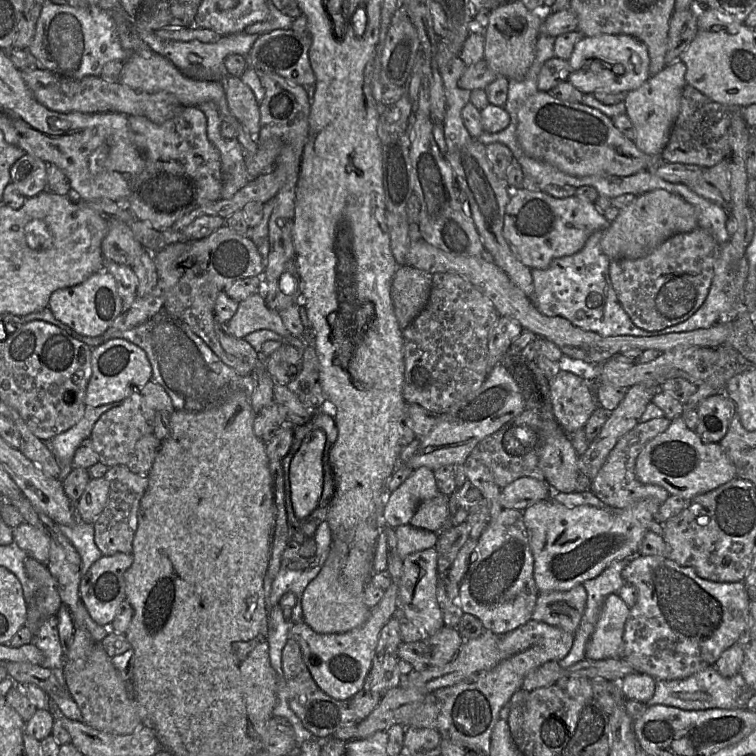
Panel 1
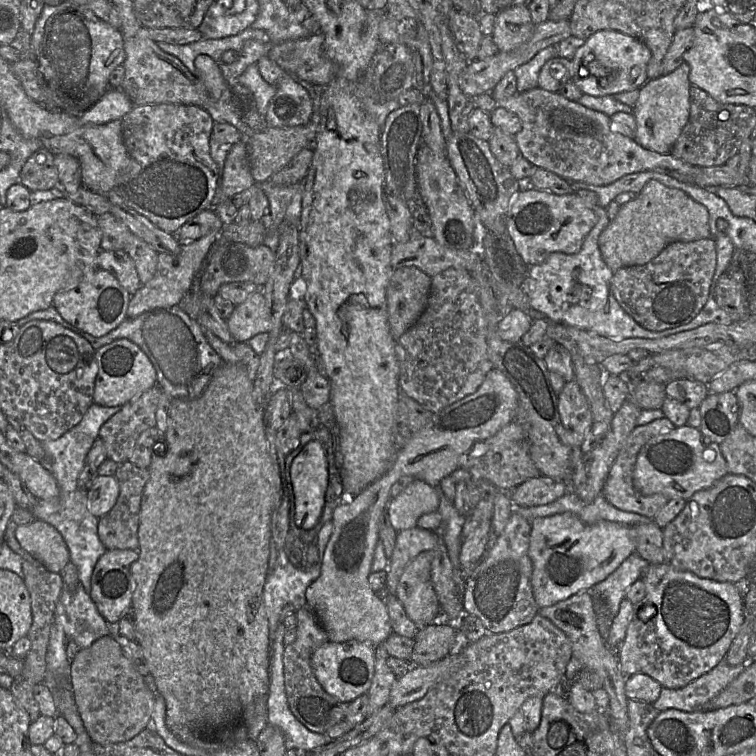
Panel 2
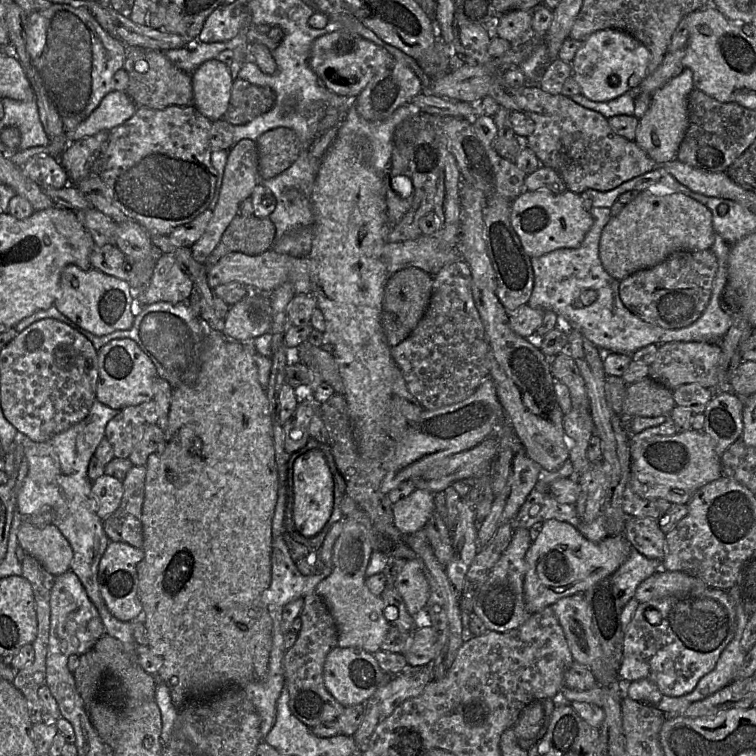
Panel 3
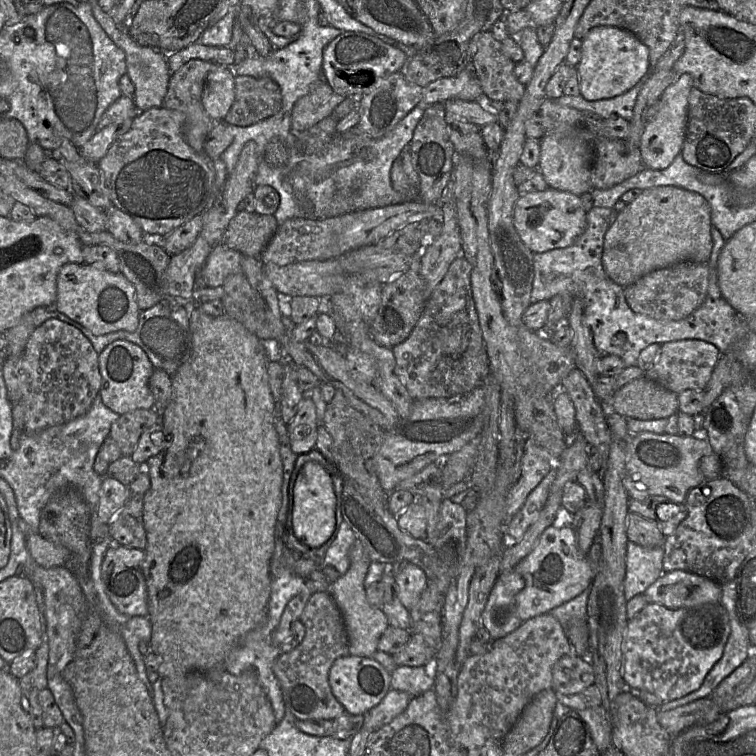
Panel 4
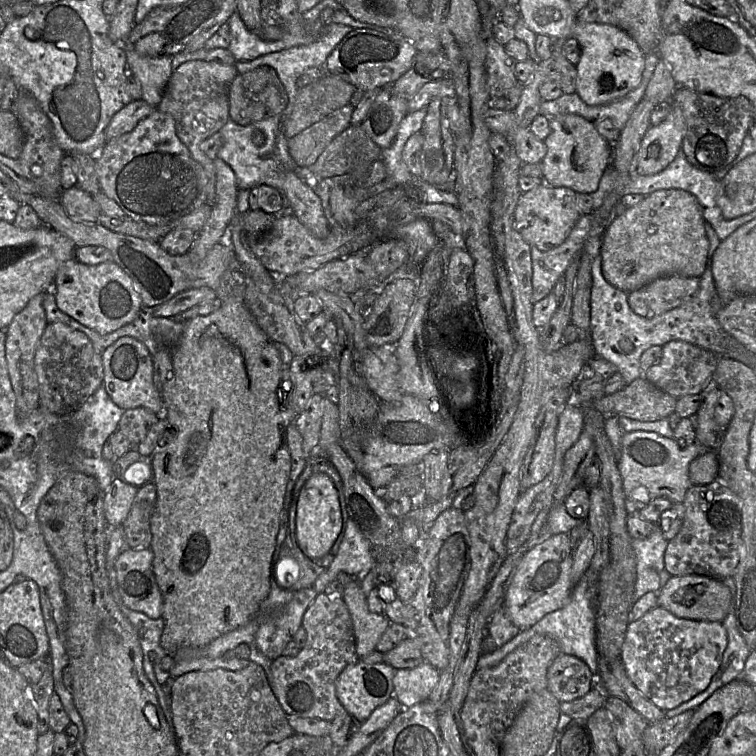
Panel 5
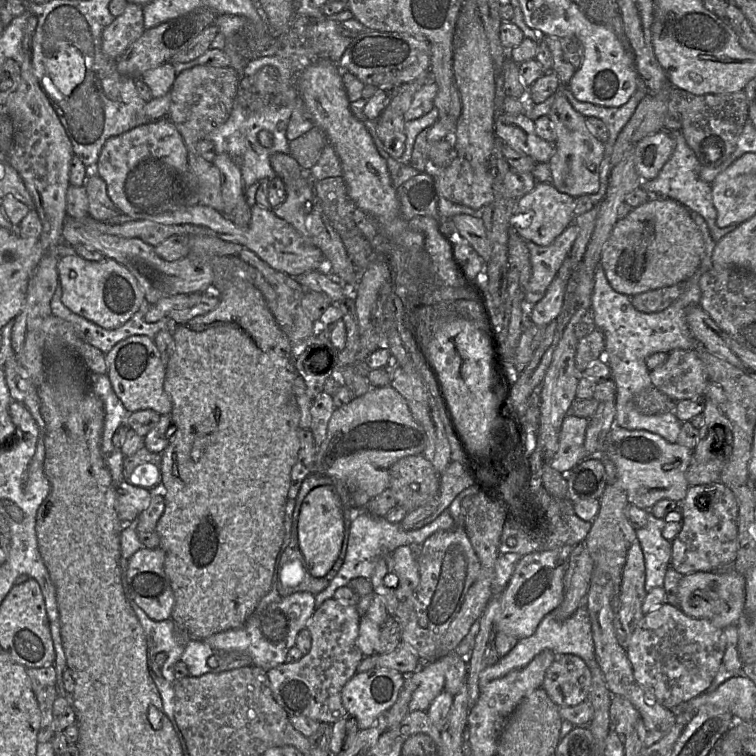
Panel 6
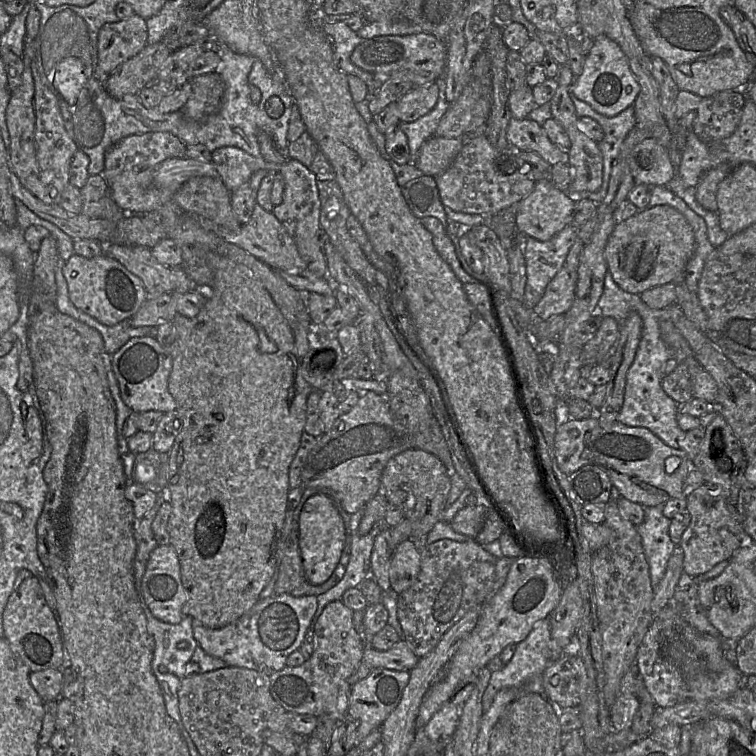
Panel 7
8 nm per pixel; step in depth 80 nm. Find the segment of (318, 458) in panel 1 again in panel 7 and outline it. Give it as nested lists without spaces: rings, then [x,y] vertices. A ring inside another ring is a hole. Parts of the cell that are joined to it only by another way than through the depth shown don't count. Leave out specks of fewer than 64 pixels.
[[[320,491],[310,496],[299,518],[299,547],[307,580],[313,585],[326,582],[335,570],[345,545],[345,527],[337,507]]]

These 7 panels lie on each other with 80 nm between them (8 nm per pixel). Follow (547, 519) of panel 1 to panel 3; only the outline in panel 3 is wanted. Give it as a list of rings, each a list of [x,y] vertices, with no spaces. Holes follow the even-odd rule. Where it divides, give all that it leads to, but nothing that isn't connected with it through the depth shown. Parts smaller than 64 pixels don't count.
[[[556,519],[544,521],[535,532],[525,555],[523,591],[527,611],[533,614],[564,597],[584,593],[598,581],[611,576],[628,558],[631,548],[623,533],[593,542],[568,522]]]

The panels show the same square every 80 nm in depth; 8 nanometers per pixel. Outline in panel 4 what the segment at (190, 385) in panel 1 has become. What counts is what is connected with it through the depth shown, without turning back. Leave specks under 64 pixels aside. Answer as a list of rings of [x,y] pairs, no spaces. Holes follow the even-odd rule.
[[[166,302],[156,305],[140,312],[137,328],[130,332],[119,330],[102,336],[95,336],[90,330],[70,319],[65,314],[59,312],[56,303],[49,306],[42,306],[31,311],[33,323],[36,327],[40,326],[48,319],[59,319],[80,330],[92,343],[95,351],[100,354],[110,343],[115,340],[128,340],[140,346],[148,355],[155,369],[161,369],[173,376],[183,361],[187,358],[190,351],[190,319],[189,308],[172,307]]]

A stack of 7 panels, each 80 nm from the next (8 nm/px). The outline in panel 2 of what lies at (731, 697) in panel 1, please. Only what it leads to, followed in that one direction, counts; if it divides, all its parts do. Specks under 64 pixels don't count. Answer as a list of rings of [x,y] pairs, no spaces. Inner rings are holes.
[[[723,658],[710,671],[682,688],[662,687],[658,699],[652,705],[660,712],[667,709],[701,711],[712,698],[743,672],[745,665],[730,666]]]

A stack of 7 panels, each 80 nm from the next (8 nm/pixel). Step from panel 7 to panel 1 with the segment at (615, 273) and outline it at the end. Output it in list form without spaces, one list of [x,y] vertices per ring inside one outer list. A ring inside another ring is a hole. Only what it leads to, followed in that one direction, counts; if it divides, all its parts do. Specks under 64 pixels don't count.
[[[655,189],[638,195],[620,210],[618,217],[603,231],[601,248],[612,261],[646,257],[669,237],[698,227],[695,207],[675,193]]]

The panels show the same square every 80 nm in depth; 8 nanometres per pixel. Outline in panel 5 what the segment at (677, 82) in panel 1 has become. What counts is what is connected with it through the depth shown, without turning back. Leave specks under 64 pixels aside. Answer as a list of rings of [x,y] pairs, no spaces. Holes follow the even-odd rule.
[[[672,104],[665,120],[649,127],[644,134],[638,154],[637,172],[653,175],[664,170],[682,149],[685,132],[682,110]]]

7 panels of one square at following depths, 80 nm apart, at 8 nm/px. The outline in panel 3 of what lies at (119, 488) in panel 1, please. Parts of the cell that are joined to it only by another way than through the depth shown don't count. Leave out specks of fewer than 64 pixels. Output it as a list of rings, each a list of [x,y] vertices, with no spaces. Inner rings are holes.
[[[133,466],[123,483],[123,497],[117,510],[103,520],[104,531],[112,542],[143,547],[142,508],[145,497],[145,466]]]

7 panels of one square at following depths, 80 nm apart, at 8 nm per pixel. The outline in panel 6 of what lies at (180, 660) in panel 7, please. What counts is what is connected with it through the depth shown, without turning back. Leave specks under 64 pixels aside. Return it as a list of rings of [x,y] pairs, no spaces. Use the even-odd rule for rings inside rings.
[[[130,601],[130,604],[143,627],[147,640],[147,652],[150,653],[153,666],[156,666],[156,656],[164,653],[166,661],[161,668],[161,673],[168,682],[174,683],[176,681],[174,665],[180,661],[186,644],[191,641],[188,633],[172,619],[155,621],[133,601]]]

